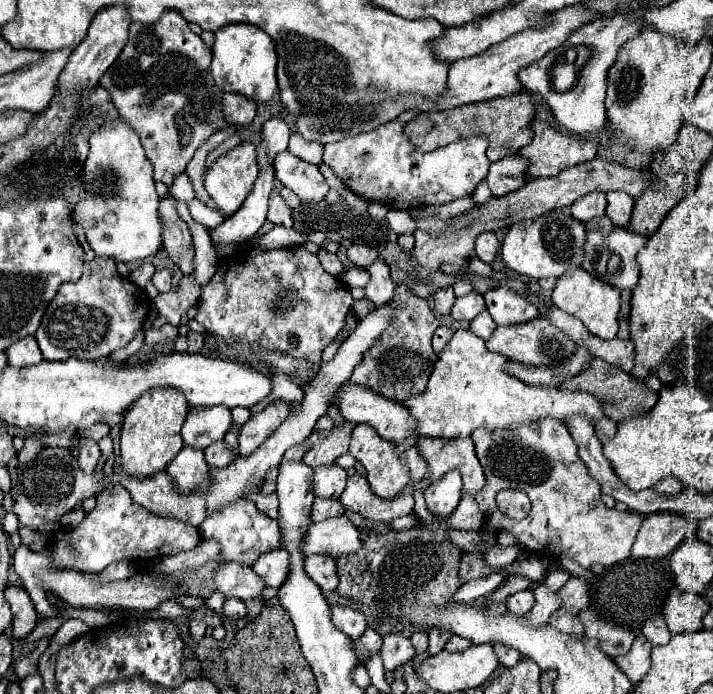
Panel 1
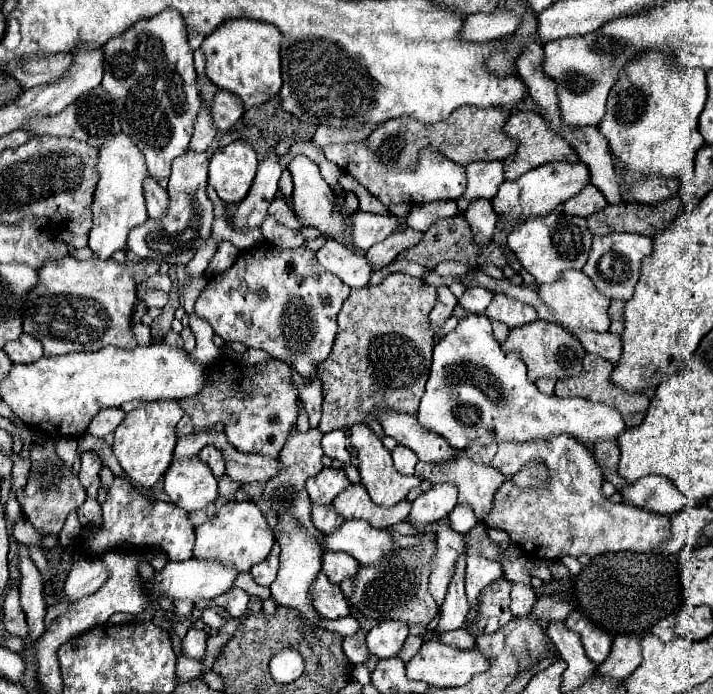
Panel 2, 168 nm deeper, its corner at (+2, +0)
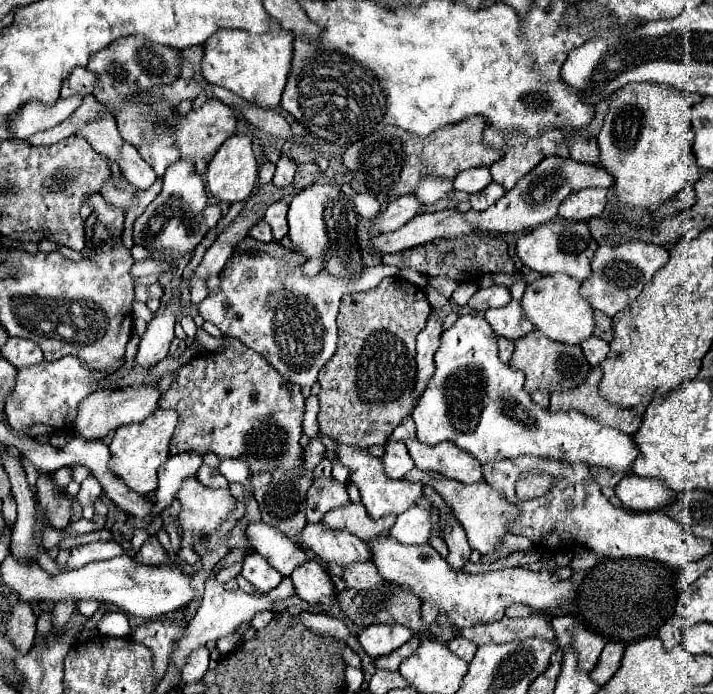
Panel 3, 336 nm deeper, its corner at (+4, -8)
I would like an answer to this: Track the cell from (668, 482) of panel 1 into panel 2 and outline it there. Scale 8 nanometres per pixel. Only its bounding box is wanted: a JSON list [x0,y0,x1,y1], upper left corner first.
[622,476,686,514]

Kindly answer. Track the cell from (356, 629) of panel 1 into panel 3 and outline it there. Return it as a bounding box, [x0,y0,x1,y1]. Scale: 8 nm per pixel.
[290,560,334,614]

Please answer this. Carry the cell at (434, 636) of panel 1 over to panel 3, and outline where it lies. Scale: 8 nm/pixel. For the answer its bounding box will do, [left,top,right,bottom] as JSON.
[444,514,470,570]

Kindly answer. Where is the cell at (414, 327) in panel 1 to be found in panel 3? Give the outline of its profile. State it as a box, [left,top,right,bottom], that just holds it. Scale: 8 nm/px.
[318,278,432,448]

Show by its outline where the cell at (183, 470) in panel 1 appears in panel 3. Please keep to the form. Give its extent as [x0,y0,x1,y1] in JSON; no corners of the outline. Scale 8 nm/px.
[176,478,234,534]

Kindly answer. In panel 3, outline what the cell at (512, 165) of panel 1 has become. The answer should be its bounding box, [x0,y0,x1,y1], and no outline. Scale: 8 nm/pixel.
[454,168,492,194]

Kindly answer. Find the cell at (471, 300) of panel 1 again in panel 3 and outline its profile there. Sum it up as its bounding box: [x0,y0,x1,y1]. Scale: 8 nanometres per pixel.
[468,284,510,312]

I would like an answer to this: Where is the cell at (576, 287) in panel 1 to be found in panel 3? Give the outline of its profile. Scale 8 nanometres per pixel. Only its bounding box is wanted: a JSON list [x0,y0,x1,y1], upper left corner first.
[522,274,596,344]

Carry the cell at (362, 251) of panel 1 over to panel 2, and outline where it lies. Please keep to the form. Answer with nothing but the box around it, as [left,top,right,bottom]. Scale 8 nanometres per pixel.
[352,212,402,252]

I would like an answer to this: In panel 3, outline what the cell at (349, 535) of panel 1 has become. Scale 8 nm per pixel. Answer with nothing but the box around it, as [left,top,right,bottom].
[368,536,576,628]

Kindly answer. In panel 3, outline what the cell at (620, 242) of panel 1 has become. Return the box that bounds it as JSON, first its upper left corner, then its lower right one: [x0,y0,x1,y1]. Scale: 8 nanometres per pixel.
[580,240,668,316]

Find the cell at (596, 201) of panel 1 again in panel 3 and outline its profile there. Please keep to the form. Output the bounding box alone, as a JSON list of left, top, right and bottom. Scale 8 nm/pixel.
[558,188,606,220]

